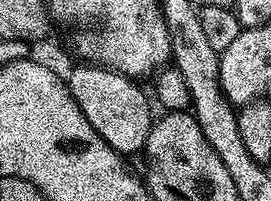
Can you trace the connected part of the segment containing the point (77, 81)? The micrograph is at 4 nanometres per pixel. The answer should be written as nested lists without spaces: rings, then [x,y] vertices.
[[[78,64],[68,74],[68,85],[72,92],[72,100],[80,104],[80,112],[84,112],[84,120],[100,132],[100,136],[118,154],[129,156],[145,151],[148,132],[152,121],[150,114],[151,99],[141,90],[139,83],[133,78],[125,78],[120,72],[110,70],[107,66]]]

